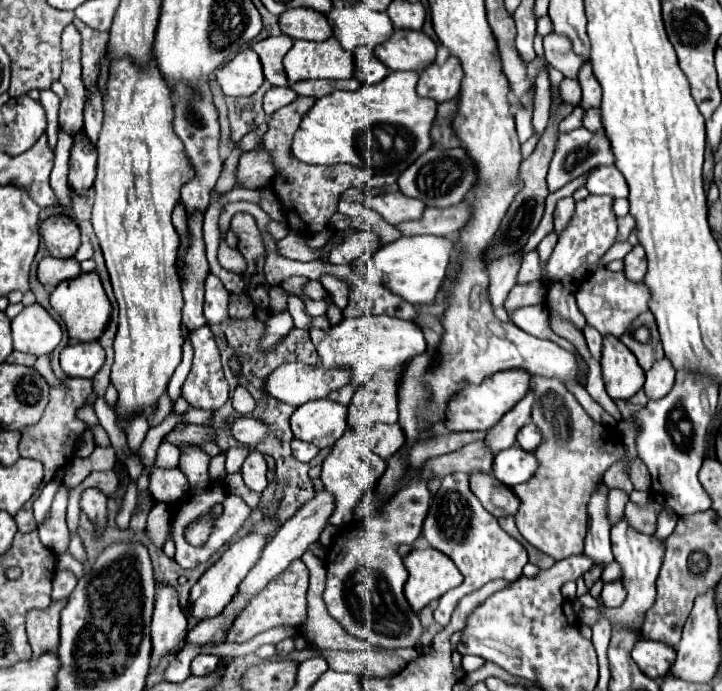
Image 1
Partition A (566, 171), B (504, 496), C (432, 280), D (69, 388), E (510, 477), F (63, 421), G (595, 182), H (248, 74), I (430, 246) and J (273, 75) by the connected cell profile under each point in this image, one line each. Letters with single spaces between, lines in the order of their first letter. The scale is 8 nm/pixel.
A
B
C I
D F
E
G
H
J

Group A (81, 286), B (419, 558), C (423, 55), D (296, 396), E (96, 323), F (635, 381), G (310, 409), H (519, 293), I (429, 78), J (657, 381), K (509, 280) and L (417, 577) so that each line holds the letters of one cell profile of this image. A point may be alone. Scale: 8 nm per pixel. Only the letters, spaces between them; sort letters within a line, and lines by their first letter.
A E
B L
C
D
F
G
H
I
J
K

